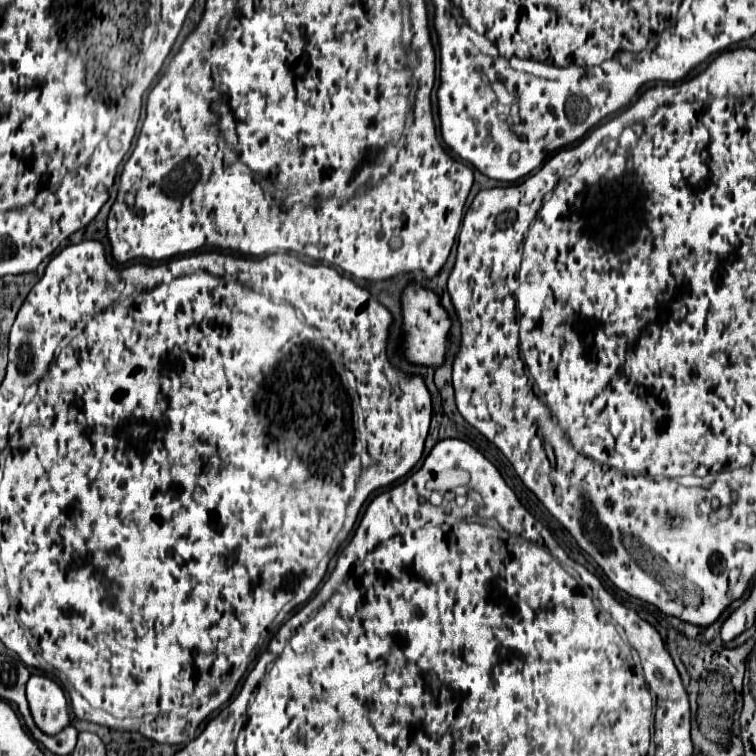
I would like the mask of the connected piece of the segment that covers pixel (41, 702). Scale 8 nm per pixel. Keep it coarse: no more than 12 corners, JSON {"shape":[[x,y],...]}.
{"shape":[[32,675],[26,697],[34,721],[56,735],[70,725],[56,681]]}

